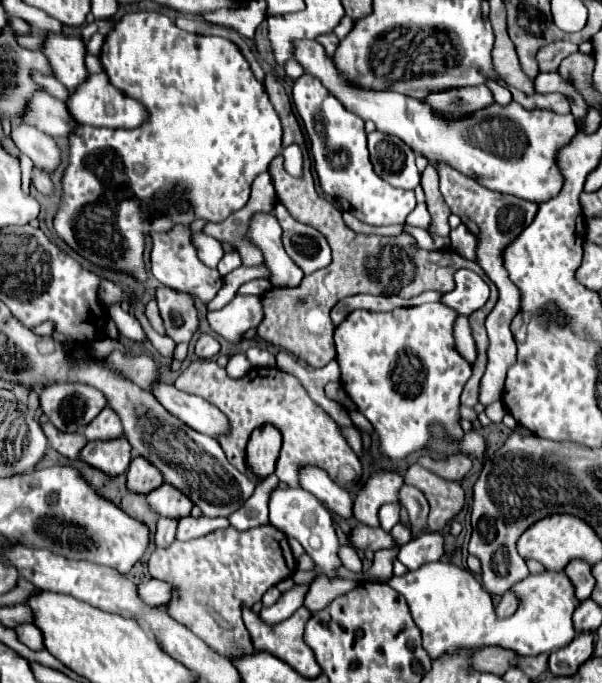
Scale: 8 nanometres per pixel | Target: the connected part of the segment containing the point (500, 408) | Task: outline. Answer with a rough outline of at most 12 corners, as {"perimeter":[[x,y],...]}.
{"perimeter":[[501,400],[487,406],[485,414],[491,422],[501,422],[507,414]]}

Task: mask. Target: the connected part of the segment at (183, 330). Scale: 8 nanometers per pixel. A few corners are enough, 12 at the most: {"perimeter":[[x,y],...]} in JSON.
{"perimeter":[[157,290],[165,334],[187,344],[199,326],[191,296]]}

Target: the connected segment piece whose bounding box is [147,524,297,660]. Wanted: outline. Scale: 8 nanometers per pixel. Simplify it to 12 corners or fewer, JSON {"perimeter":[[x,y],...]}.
{"perimeter":[[279,528],[155,550],[169,616],[221,656],[251,648],[243,606],[297,562]]}

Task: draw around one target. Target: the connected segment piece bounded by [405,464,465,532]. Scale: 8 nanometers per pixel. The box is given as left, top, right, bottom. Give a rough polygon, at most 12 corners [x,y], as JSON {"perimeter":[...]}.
{"perimeter":[[415,464],[405,484],[431,506],[427,530],[437,532],[463,510],[463,488]]}

